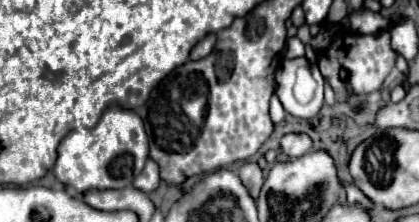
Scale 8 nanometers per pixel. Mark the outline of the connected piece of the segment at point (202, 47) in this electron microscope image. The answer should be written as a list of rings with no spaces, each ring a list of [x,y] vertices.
[[[215,33],[207,35],[203,41],[199,41],[199,43],[195,45],[195,49],[191,51],[191,57],[189,57],[189,59],[203,59],[203,57],[207,57],[207,55],[213,51],[215,43],[217,43],[217,35],[215,35]]]

